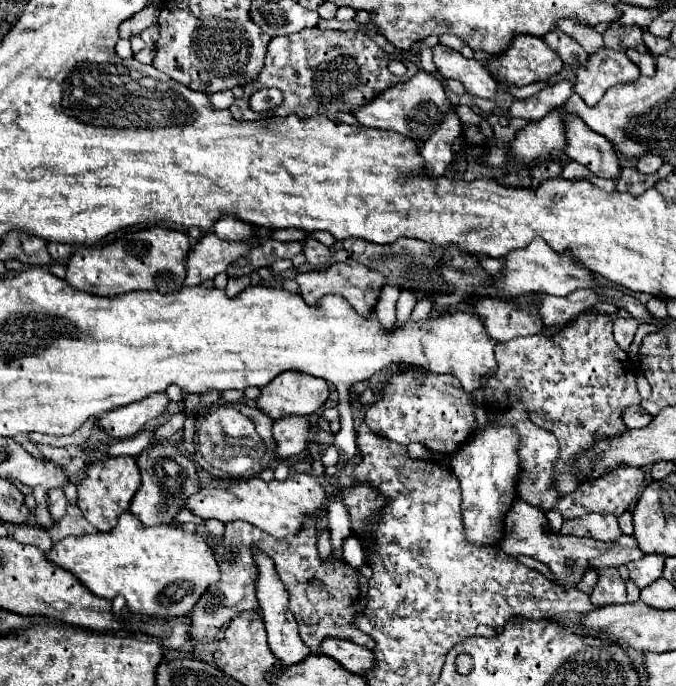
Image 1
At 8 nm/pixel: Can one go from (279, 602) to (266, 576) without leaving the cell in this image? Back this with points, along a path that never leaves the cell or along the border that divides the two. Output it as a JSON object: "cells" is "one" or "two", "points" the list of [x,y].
{"cells":"one","points":[[268,589]]}

